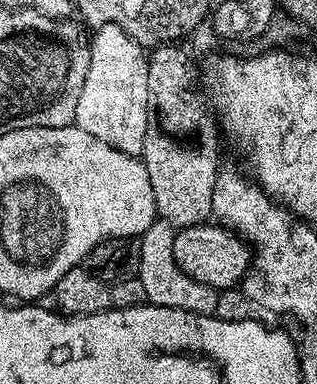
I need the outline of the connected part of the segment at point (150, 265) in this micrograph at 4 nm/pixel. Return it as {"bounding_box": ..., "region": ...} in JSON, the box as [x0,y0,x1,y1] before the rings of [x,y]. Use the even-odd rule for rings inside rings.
{"bounding_box":[138,218,219,316],"region":[[[158,218],[148,230],[144,230],[138,244],[138,281],[144,286],[147,301],[161,308],[172,310],[188,310],[192,314],[213,316],[216,310],[216,298],[219,289],[204,286],[204,282],[196,282],[196,278],[188,278],[180,266],[176,266],[176,258],[172,254],[172,242],[175,229],[171,228],[165,220]]]}

